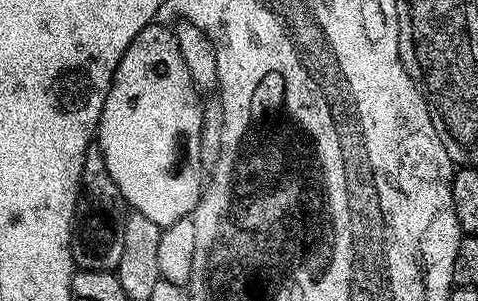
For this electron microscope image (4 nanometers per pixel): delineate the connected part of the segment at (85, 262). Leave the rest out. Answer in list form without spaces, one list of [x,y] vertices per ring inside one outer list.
[[[97,145],[87,148],[83,162],[81,194],[77,208],[77,218],[70,232],[71,252],[76,268],[85,271],[115,271],[125,249],[125,221],[129,208],[123,199],[121,189],[109,177],[103,160],[103,151]]]

